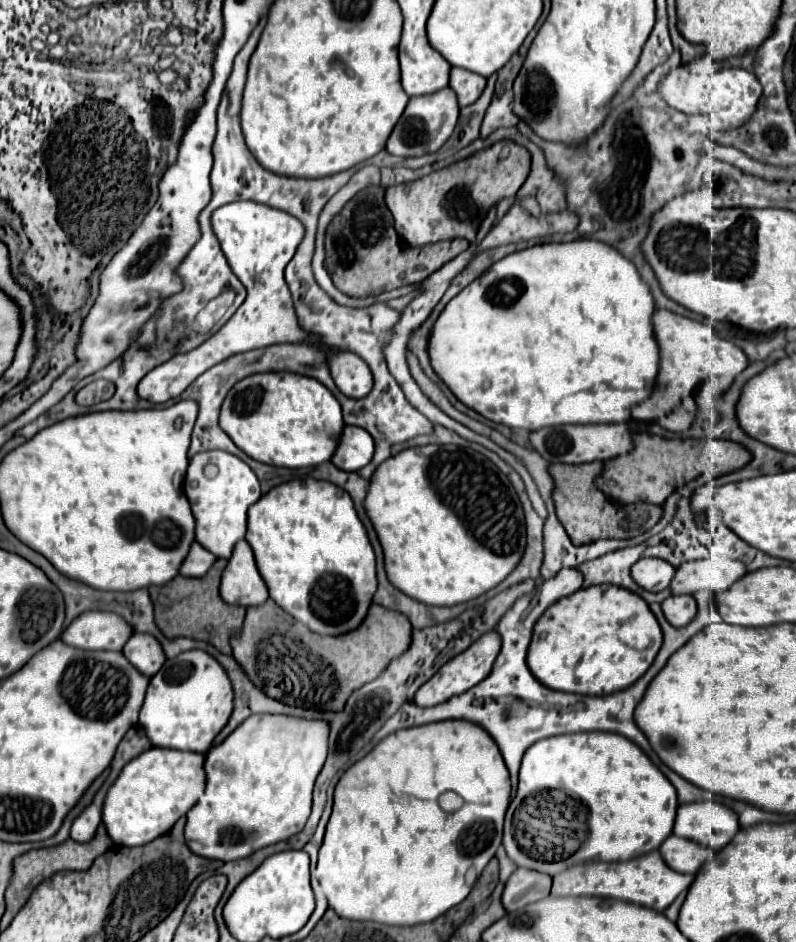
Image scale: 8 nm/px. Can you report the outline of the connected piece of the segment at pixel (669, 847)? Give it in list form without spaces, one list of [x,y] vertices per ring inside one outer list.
[[[669,835],[659,847],[665,863],[679,873],[697,873],[703,863],[709,859],[709,849],[699,847],[699,843],[691,843],[689,839],[679,839],[677,835]]]

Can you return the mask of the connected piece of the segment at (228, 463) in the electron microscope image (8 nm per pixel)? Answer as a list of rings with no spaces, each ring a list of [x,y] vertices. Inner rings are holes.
[[[203,451],[189,459],[183,493],[187,495],[197,521],[195,541],[215,557],[229,559],[235,543],[245,537],[249,505],[261,497],[259,481],[251,467],[227,451]]]

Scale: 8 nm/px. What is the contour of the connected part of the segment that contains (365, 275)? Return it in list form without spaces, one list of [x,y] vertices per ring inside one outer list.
[[[369,185],[349,199],[327,225],[325,267],[335,287],[345,295],[379,295],[395,287],[419,283],[467,247],[467,239],[449,239],[443,243],[431,243],[429,247],[411,247],[393,229],[391,211],[385,205],[385,189],[381,185]]]

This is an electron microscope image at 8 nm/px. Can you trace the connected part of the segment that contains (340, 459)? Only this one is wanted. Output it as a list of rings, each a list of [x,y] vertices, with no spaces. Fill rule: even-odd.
[[[345,425],[339,441],[339,449],[335,449],[335,457],[331,463],[343,471],[359,471],[373,457],[373,439],[363,431],[363,427]]]

